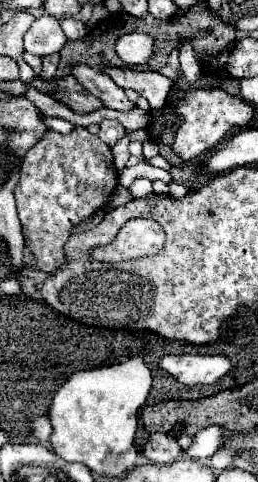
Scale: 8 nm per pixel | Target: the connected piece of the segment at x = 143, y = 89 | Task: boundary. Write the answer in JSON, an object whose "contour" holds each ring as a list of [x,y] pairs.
{"contour":[[[105,68],[105,74],[113,78],[113,82],[121,88],[131,88],[145,96],[151,104],[151,108],[163,108],[175,80],[159,74],[159,72],[139,72],[139,70],[129,70],[129,68]]]}

